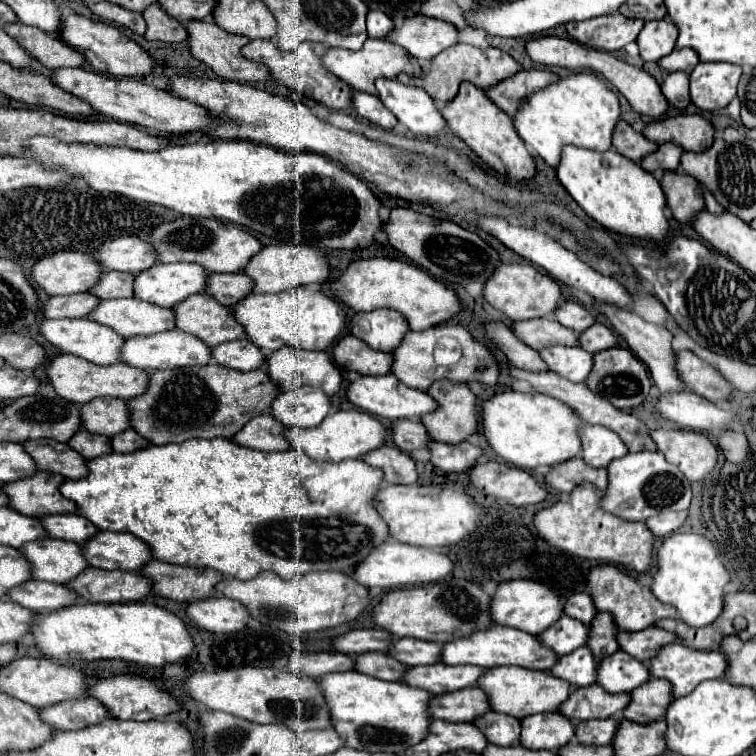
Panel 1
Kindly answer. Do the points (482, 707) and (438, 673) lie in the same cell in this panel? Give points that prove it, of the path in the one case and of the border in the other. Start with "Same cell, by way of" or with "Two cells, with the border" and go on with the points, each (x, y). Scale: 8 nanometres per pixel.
Two cells, with the border (433, 696), (442, 693), (458, 691), (458, 689), (465, 689), (466, 687), (476, 685)

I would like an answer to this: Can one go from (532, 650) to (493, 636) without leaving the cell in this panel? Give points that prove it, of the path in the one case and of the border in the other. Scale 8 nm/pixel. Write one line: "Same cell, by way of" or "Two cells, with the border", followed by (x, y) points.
Same cell, by way of (527, 651), (497, 646)

